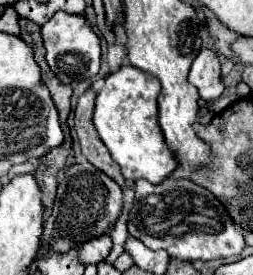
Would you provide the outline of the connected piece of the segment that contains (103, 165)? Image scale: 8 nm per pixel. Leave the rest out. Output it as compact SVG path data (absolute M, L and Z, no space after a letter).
M87 88L79 96L79 102L77 102L77 108L75 108L75 132L79 136L81 150L91 164L95 164L99 170L103 170L121 188L125 188L125 178L121 176L119 164L111 158L109 150L103 146L103 142L99 140L99 134L97 134L93 122L91 122L93 108L95 108L95 92L91 88Z

